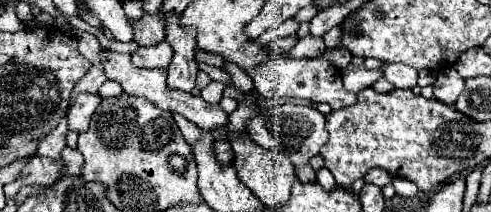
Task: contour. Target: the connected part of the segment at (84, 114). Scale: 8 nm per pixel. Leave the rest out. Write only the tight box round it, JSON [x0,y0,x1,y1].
[68,93,102,133]

